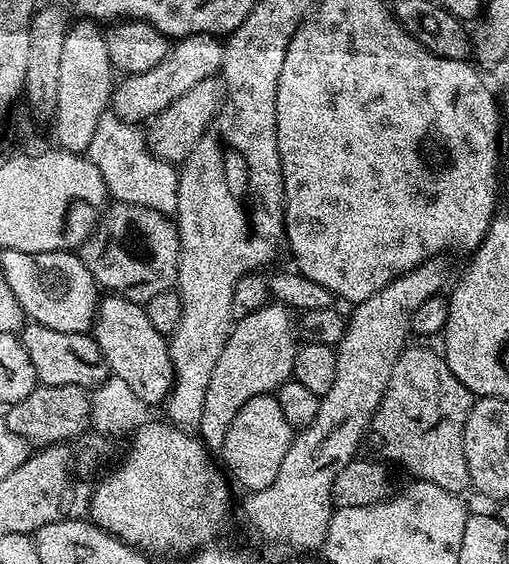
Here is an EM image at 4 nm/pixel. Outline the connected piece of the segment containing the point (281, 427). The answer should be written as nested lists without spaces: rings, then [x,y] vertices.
[[[259,394],[238,408],[230,424],[230,432],[226,432],[222,451],[223,465],[233,479],[236,477],[245,486],[245,491],[261,490],[274,484],[274,476],[278,476],[278,468],[282,468],[282,459],[285,458],[293,437],[294,427],[286,420],[282,404],[278,404],[272,394]]]

